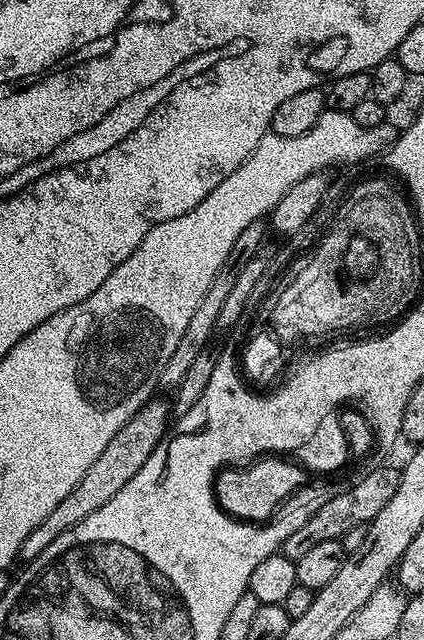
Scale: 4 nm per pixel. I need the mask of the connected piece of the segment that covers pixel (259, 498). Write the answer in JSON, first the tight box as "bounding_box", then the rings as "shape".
{"bounding_box":[214,454,349,526],"shape":[[[271,454],[271,456],[241,456],[239,460],[224,463],[214,471],[214,507],[231,524],[245,526],[245,516],[263,516],[277,500],[299,496],[301,492],[315,490],[315,486],[335,486],[349,478],[335,468],[320,470],[309,466],[297,454]]]}

